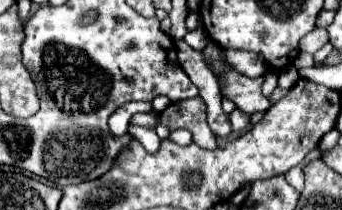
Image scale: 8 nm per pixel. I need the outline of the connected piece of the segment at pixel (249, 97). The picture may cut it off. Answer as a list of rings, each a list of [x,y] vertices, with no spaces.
[[[209,41],[209,45],[201,51],[205,65],[215,73],[221,89],[221,97],[231,99],[237,109],[241,109],[245,115],[253,115],[257,111],[265,113],[269,109],[269,99],[261,95],[261,85],[265,81],[265,75],[257,79],[249,79],[245,75],[239,75],[237,71],[229,69],[221,59],[221,49],[217,43]]]

